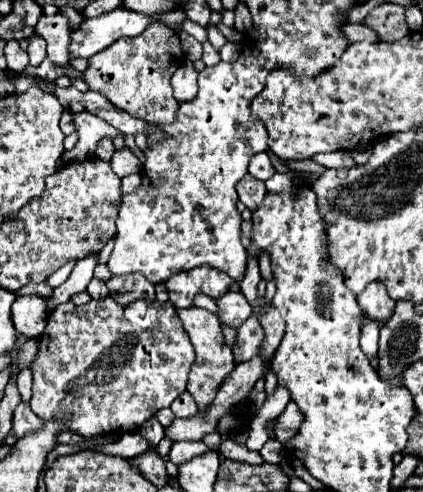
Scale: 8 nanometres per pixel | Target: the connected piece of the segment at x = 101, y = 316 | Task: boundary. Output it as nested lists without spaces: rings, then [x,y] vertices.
[[[73,294],[71,302],[65,302],[53,310],[47,318],[45,332],[39,336],[39,348],[29,370],[33,374],[31,410],[43,420],[55,420],[69,426],[77,434],[125,434],[137,432],[143,422],[153,418],[157,410],[167,408],[177,396],[185,392],[187,374],[195,360],[193,344],[177,318],[171,302],[149,302],[151,310],[139,306],[131,316],[127,308],[117,306],[111,298],[101,302],[89,302],[89,294]]]

